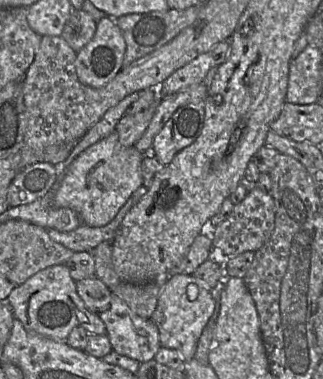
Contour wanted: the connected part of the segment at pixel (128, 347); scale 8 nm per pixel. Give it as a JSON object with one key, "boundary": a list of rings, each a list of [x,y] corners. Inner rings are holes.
{"boundary":[[[112,292],[109,309],[97,315],[105,324],[114,351],[139,363],[154,359],[161,344],[158,329],[151,319],[138,316]]]}

